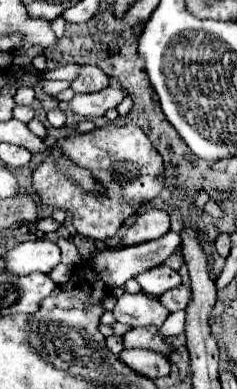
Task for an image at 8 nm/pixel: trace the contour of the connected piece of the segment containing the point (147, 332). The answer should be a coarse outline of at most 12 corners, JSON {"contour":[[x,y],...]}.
{"contour":[[137,327],[125,337],[125,349],[151,349],[169,355],[171,347],[157,327]]}

